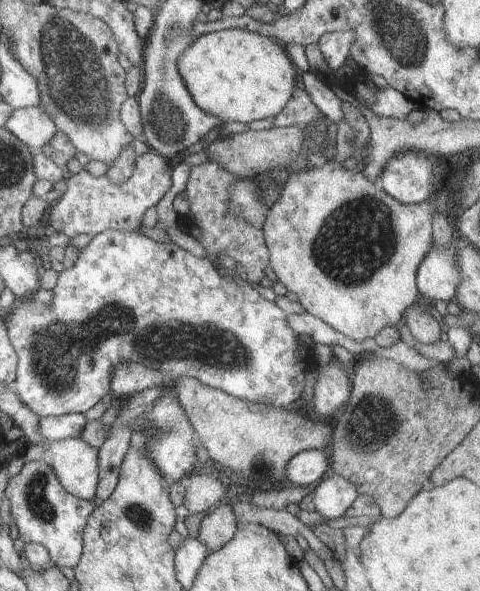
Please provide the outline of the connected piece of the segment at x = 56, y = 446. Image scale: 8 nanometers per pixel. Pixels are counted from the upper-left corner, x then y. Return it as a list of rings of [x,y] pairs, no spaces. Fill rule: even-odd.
[[[69,438],[63,440],[41,441],[39,445],[29,445],[23,459],[29,462],[32,459],[45,461],[51,465],[55,471],[55,476],[59,479],[60,485],[71,496],[83,500],[91,500],[96,497],[98,487],[98,450],[90,447],[83,439]]]

